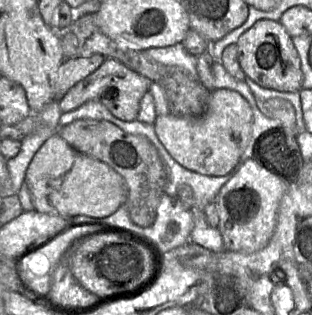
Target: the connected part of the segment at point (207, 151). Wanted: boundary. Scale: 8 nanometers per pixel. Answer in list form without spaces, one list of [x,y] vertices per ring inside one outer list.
[[[216,89],[210,93],[206,111],[199,117],[160,115],[154,122],[156,135],[168,153],[184,168],[207,176],[225,176],[240,164],[248,146],[253,114],[244,97],[233,90]]]

